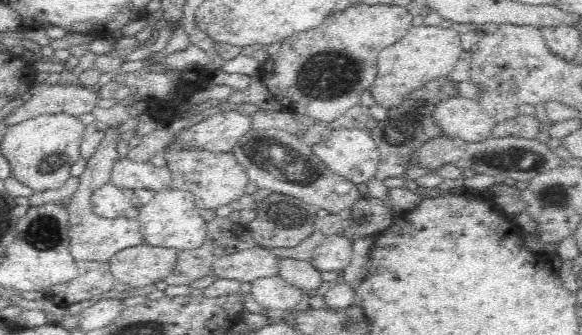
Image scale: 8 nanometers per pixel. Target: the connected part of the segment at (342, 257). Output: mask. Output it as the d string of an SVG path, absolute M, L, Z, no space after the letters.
M341 234L327 235L315 249L311 264L320 271L342 272L352 260L352 242Z

